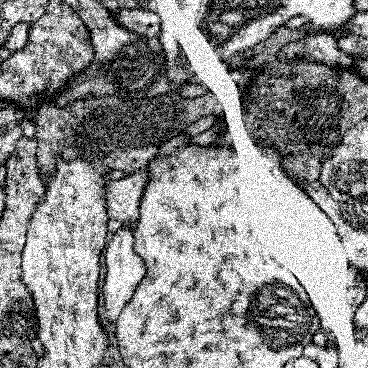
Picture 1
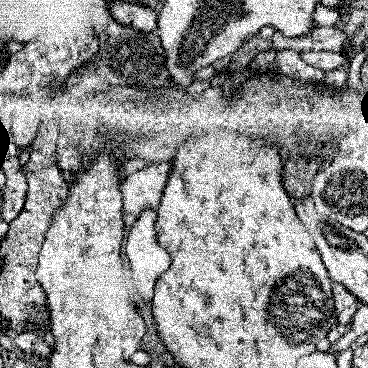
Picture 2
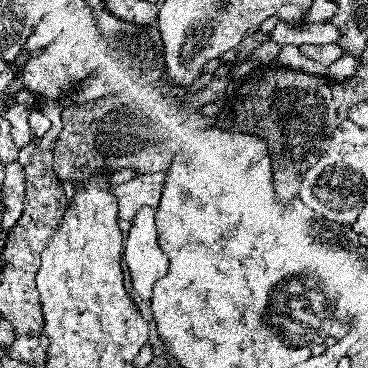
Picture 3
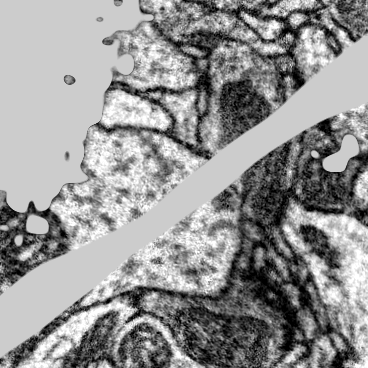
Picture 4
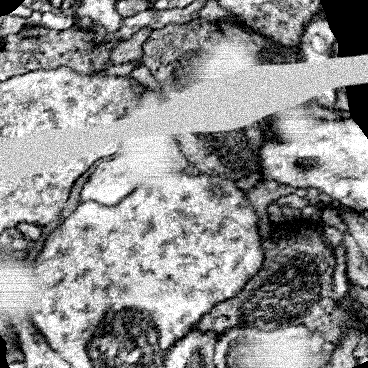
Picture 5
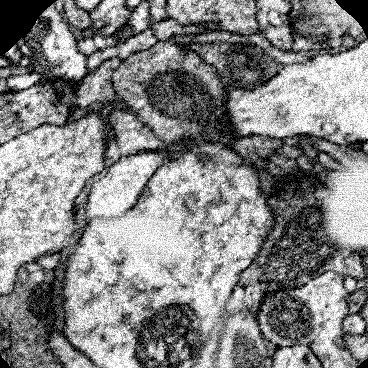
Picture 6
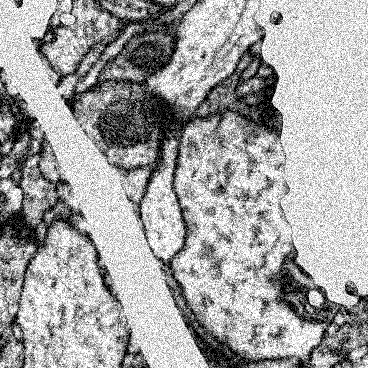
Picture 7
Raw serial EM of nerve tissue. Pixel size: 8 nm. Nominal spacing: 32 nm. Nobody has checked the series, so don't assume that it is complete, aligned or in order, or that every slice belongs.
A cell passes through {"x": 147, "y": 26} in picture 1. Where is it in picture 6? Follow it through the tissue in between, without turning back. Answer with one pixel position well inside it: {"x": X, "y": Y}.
{"x": 272, "y": 13}

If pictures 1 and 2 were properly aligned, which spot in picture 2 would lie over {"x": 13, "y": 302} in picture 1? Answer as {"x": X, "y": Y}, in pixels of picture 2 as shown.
{"x": 29, "y": 298}

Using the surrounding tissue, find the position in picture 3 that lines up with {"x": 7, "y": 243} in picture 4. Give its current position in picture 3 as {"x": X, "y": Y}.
{"x": 309, "y": 325}

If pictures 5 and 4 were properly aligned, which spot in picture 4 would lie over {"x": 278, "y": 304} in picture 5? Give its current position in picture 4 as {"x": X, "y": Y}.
{"x": 208, "y": 341}

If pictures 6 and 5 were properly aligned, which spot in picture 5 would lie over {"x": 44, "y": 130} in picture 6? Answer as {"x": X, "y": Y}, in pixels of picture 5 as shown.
{"x": 64, "y": 76}

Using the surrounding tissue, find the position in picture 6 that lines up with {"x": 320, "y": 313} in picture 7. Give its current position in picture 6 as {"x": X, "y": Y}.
{"x": 153, "y": 362}

